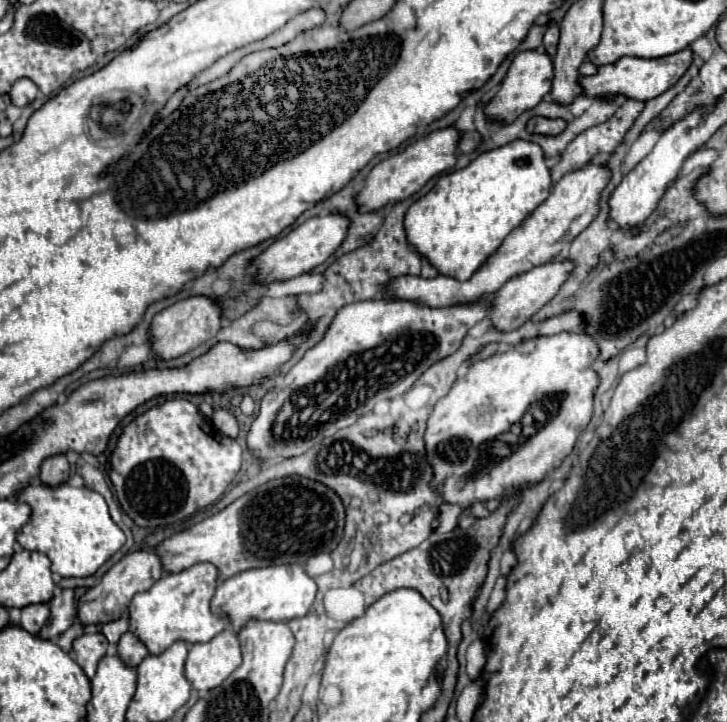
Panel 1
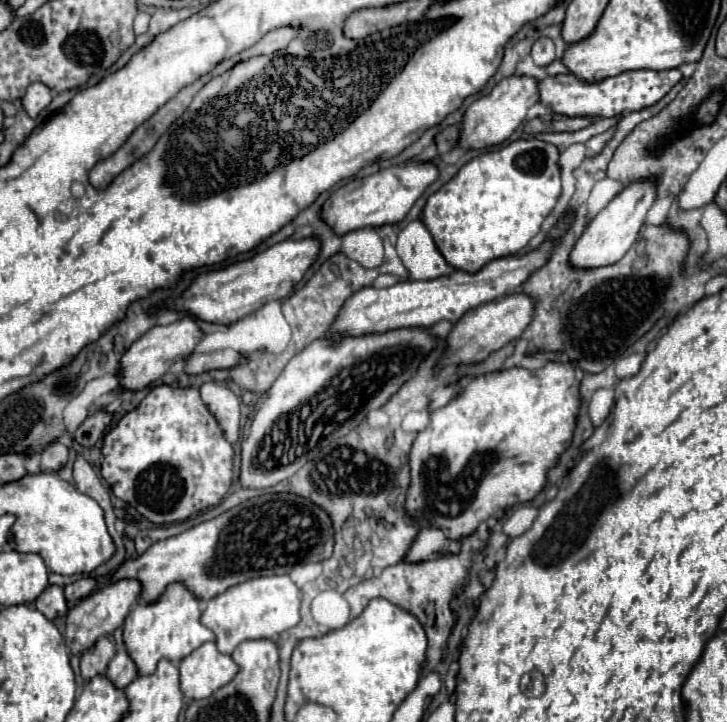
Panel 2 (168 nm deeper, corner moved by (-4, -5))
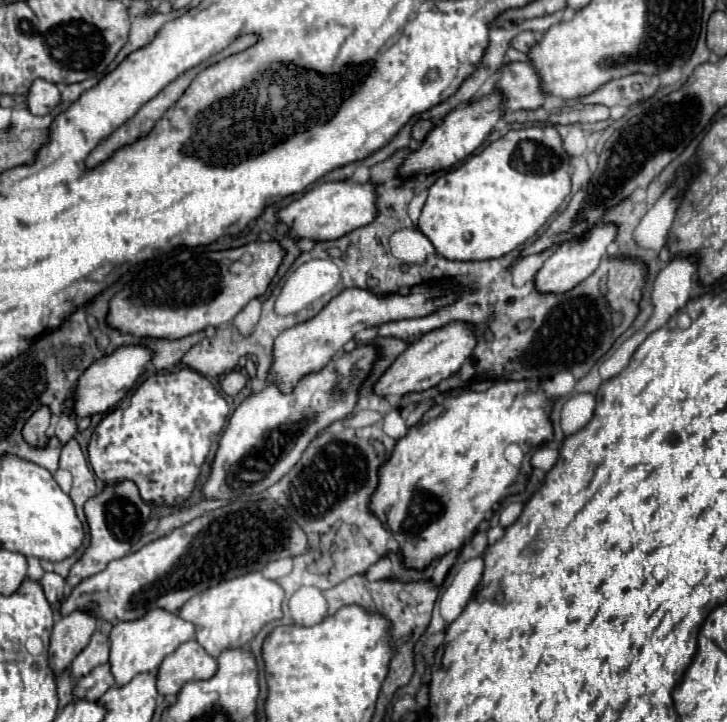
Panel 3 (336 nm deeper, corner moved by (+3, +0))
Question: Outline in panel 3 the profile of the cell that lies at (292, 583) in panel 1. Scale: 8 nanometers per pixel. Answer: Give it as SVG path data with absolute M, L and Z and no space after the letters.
M249 572L247 576L223 580L223 584L199 592L199 596L193 596L183 608L179 608L179 616L195 624L195 640L209 656L217 658L227 648L247 646L267 622L279 620L283 616L283 596L283 588L275 580L263 578L261 572Z

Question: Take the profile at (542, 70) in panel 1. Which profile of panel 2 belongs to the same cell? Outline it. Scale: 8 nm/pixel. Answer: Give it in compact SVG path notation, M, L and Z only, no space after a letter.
M510 75L502 79L490 95L474 101L464 115L464 129L460 137L462 147L470 149L482 149L482 147L492 147L502 141L506 141L516 127L526 119L526 113L532 105L540 101L540 91L538 91L538 81L534 77L524 77L524 75Z

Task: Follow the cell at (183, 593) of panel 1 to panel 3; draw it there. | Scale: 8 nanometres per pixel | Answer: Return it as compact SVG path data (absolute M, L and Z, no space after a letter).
M161 608L149 610L143 618L133 622L117 622L109 634L111 652L109 652L109 668L115 676L115 684L123 686L131 682L137 674L157 672L163 658L175 652L183 642L195 638L195 626L191 622L183 622L177 614L165 612Z

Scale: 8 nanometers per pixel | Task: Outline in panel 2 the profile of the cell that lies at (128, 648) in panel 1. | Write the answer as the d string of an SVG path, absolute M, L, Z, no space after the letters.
M118 651L116 657L110 661L106 677L110 681L114 681L114 685L118 685L120 689L124 689L128 683L132 683L138 677L138 669L134 659L130 657L128 651Z

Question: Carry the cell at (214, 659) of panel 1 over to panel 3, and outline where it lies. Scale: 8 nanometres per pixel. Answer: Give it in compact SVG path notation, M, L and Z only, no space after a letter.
M189 640L163 660L157 670L157 688L163 696L177 694L185 682L207 680L215 672L217 660L211 658L195 640Z

